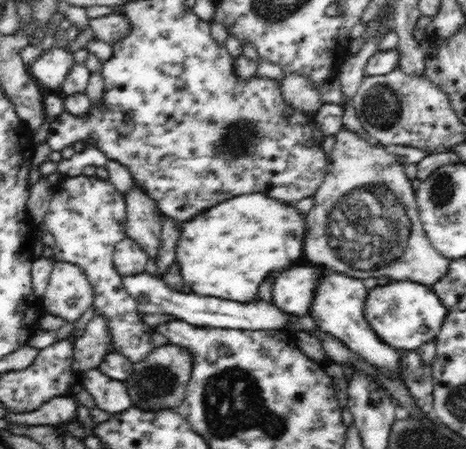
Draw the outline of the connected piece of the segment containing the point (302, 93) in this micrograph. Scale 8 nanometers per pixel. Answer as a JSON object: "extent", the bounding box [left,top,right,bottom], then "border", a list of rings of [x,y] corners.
{"extent":[279,74,322,113],"border":[[[287,74],[279,84],[283,99],[299,113],[315,113],[322,106],[320,87],[314,87],[308,77]]]}

